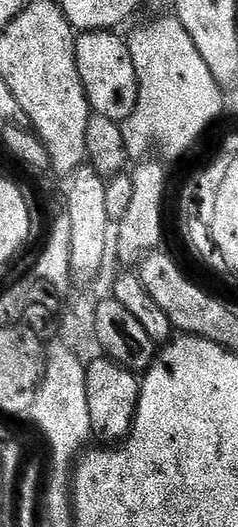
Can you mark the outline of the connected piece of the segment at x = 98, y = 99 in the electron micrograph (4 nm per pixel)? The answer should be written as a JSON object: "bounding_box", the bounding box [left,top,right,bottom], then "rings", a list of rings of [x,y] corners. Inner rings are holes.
{"bounding_box":[75,30,137,124],"rings":[[[116,30],[80,32],[75,45],[75,61],[83,89],[87,93],[90,112],[122,124],[127,117],[131,117],[131,113],[135,113],[137,74],[128,42],[124,38],[120,39],[117,34]]]}

